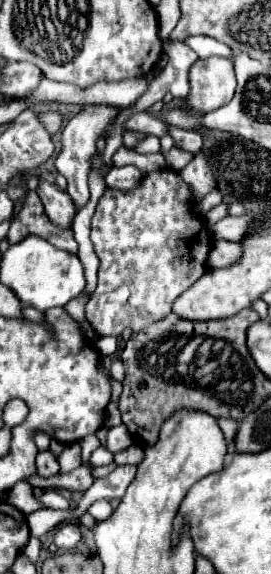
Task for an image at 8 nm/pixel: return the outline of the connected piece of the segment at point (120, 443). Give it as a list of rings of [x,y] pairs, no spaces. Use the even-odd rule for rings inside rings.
[[[117,425],[117,427],[109,429],[109,433],[107,433],[107,449],[111,453],[125,451],[127,447],[131,447],[131,443],[133,443],[133,437],[131,437],[131,433],[127,433],[125,425]]]

